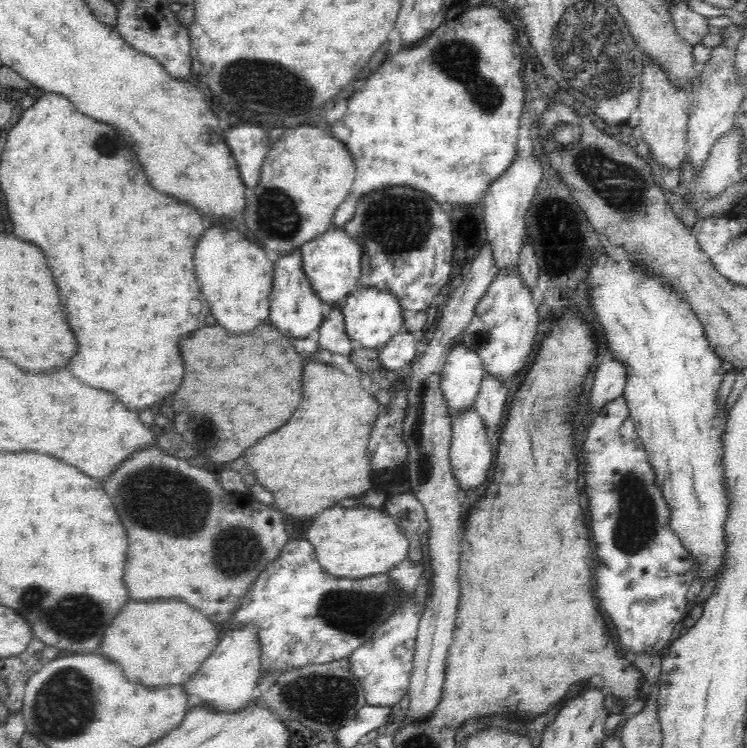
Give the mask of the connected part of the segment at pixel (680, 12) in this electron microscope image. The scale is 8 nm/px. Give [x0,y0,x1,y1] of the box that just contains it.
[673,3,710,46]

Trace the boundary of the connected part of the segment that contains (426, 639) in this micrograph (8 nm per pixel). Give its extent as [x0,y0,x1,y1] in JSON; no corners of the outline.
[405,246,496,726]

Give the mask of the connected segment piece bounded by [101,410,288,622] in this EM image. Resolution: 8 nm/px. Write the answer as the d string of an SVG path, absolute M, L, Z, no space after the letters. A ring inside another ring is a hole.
M144 410L138 414L142 426L154 433L154 438L136 447L101 478L104 490L114 500L126 530L126 592L134 600L164 596L188 598L192 604L202 608L206 616L214 614L213 620L224 622L230 616L237 598L258 579L268 562L280 554L279 550L288 540L283 513L256 502L248 493L235 494L224 490L216 476L201 462L180 459L166 451L168 442L160 437L154 415L155 410Z

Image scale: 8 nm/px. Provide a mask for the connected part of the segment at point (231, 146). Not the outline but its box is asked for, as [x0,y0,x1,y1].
[224,122,272,188]

